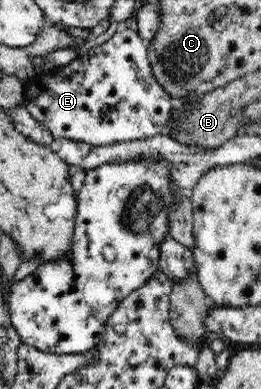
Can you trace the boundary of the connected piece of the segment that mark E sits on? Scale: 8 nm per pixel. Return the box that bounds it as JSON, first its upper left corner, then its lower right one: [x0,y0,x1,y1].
[23,24,175,146]

